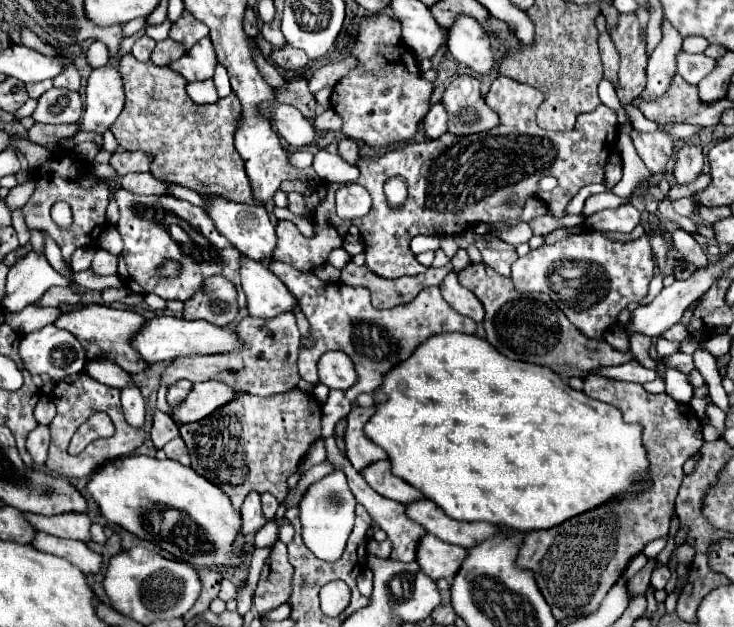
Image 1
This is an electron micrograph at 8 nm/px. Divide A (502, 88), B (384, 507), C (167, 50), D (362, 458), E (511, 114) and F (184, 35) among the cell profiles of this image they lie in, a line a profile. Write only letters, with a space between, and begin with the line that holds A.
A E
B
C
D
F

